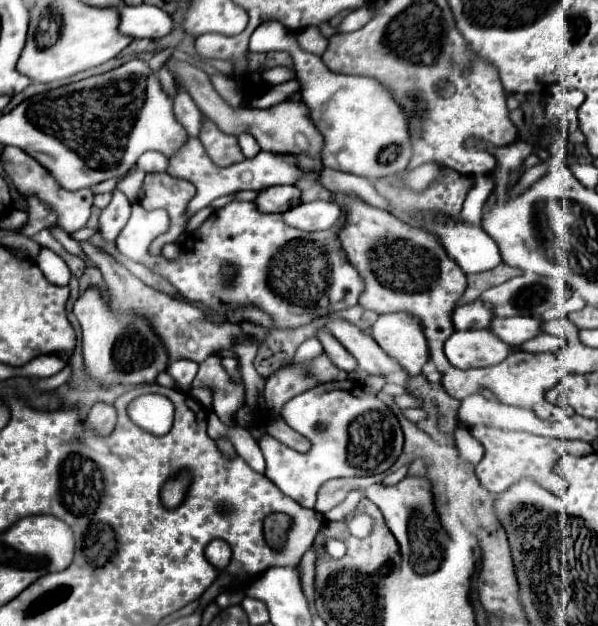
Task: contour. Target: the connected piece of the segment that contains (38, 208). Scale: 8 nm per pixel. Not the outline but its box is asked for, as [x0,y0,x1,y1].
[23,198,55,236]

